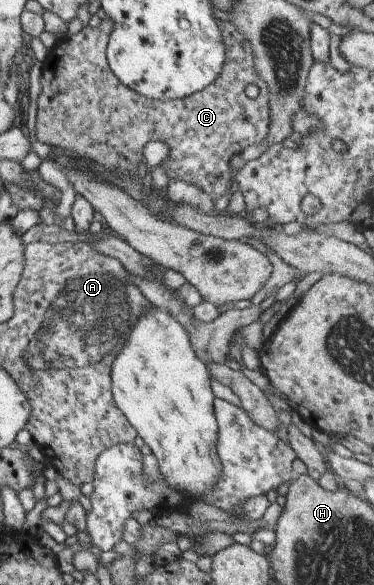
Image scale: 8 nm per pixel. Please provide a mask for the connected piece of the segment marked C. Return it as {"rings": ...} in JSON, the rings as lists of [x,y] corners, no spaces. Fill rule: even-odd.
{"rings":[[[111,19],[100,20],[97,27],[84,26],[75,34],[65,35],[57,40],[41,61],[40,93],[36,99],[35,137],[44,145],[55,146],[68,150],[91,160],[107,172],[118,171],[124,176],[132,176],[136,172],[137,163],[143,159],[143,147],[148,142],[159,141],[168,146],[168,157],[162,162],[167,178],[180,180],[201,189],[212,201],[217,202],[224,197],[230,187],[233,175],[228,172],[228,161],[234,154],[248,145],[262,143],[266,137],[269,113],[267,106],[268,88],[253,69],[252,46],[240,41],[237,29],[228,21],[217,19],[217,26],[221,31],[221,38],[225,49],[225,63],[218,72],[216,79],[211,81],[200,91],[191,93],[183,98],[173,100],[150,100],[136,93],[136,91],[122,85],[107,64],[105,47],[111,32]],[[246,85],[258,87],[258,94],[248,98],[244,94]],[[96,95],[102,105],[96,105]],[[114,107],[126,107],[128,113],[114,113]]]}

